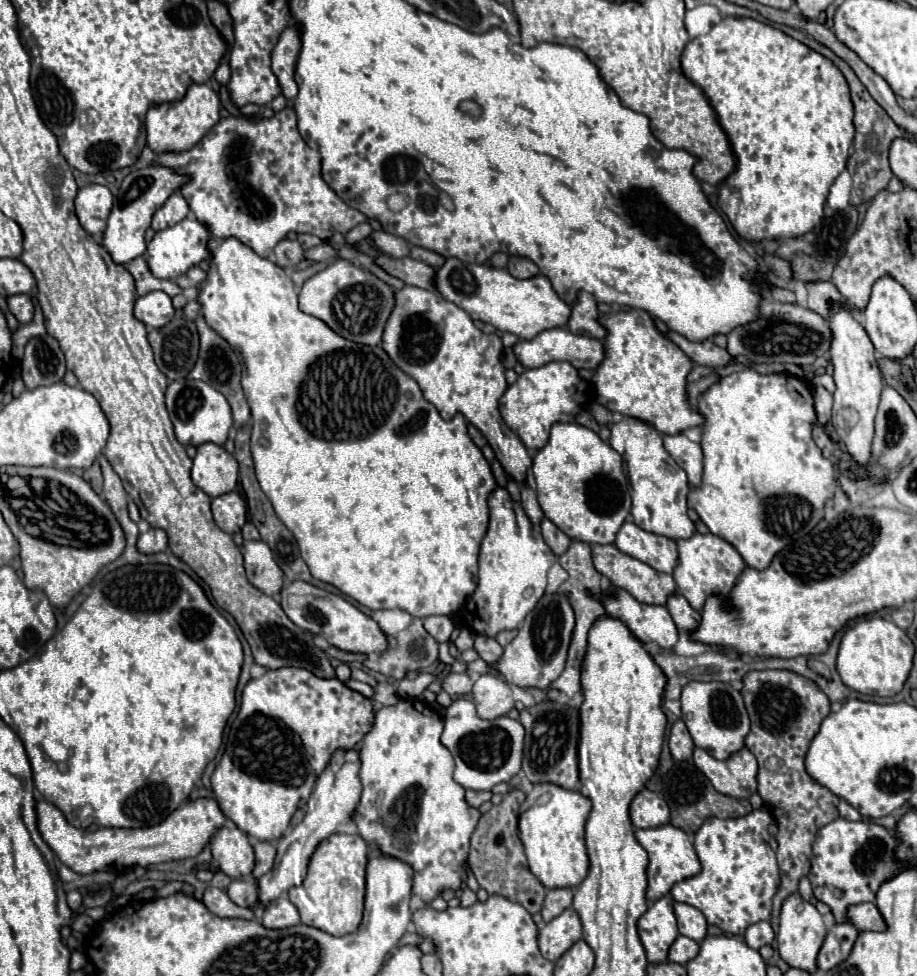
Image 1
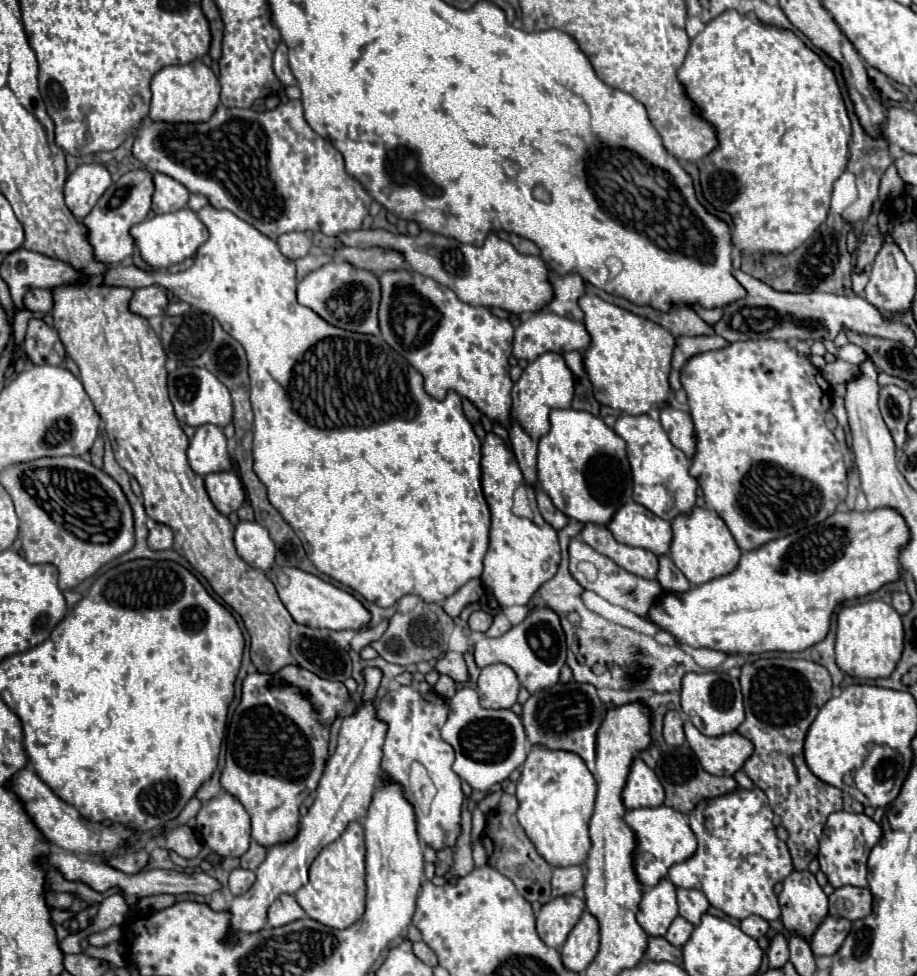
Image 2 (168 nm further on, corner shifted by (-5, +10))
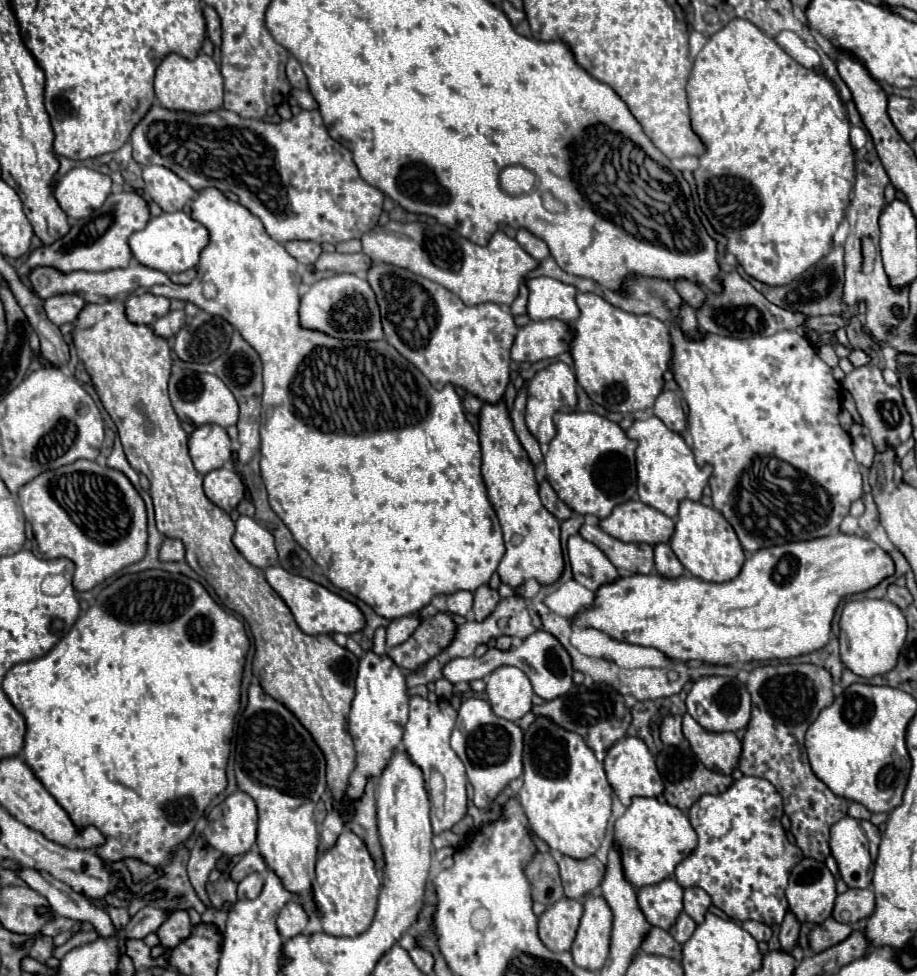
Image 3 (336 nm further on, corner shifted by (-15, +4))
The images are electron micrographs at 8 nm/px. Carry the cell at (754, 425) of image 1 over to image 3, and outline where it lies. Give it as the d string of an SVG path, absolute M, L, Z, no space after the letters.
M671 323L669 327L671 333L671 373L683 393L683 399L689 405L689 413L687 413L687 425L689 425L689 433L693 437L693 453L695 453L695 461L705 461L711 463L713 467L713 475L709 477L709 485L711 485L711 497L715 497L715 509L731 523L731 527L735 529L741 545L745 551L753 553L757 549L763 549L767 545L783 545L783 543L791 543L791 541L807 541L807 539L815 539L815 537L825 537L831 535L839 529L841 519L849 513L849 507L853 501L861 499L863 495L863 481L861 481L861 471L859 471L859 463L853 457L851 451L851 437L849 433L839 425L839 411L841 411L841 385L835 381L831 367L827 363L823 363L817 355L817 349L811 345L811 341L799 333L799 331L779 331L771 337L751 337L751 339L735 339L735 337L719 337L715 333L703 333L703 337L697 339L687 339L685 333L681 331L679 323Z

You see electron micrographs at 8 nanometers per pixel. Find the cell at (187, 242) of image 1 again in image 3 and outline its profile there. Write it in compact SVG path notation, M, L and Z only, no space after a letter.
M175 211L175 213L161 213L159 217L151 217L147 221L147 227L143 231L135 231L127 243L131 247L133 257L151 269L163 271L167 275L171 273L181 273L187 269L193 269L199 263L199 253L207 245L209 233L207 229L193 221L187 213Z

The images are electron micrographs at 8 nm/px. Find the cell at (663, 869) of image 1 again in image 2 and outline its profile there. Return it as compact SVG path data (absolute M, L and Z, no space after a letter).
M661 805L657 809L643 807L635 811L627 811L625 821L635 831L635 839L637 839L635 871L645 889L655 887L663 877L667 877L671 865L683 863L685 859L693 857L693 853L697 851L697 839L689 827L689 817L671 807Z

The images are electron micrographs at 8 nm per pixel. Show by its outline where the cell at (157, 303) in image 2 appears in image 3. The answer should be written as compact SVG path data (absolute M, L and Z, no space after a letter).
M153 293L131 295L125 299L125 315L131 323L137 325L153 325L167 311L169 311L169 299Z

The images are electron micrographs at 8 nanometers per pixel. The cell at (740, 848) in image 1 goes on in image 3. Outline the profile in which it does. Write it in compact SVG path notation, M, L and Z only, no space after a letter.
M741 777L733 781L733 785L717 795L703 795L699 797L689 809L689 821L699 835L697 847L687 855L675 869L675 881L681 887L701 887L711 897L713 905L719 907L727 917L737 923L747 919L761 921L765 925L781 923L787 913L787 879L791 869L803 859L803 853L797 845L789 843L785 831L781 827L783 815L783 801L779 791L767 781L759 777Z

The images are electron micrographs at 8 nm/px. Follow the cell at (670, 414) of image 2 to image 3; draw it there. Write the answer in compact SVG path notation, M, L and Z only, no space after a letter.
M665 389L657 397L657 401L653 405L653 413L669 429L673 429L677 433L683 433L683 429L685 429L685 413L683 413L683 407L681 407L681 395L679 393Z

